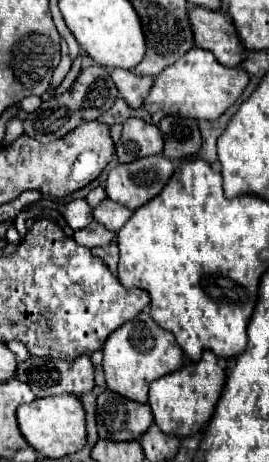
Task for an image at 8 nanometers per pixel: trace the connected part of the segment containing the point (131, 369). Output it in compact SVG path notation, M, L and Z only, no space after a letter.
M146 310L140 312L134 320L114 330L108 336L102 350L104 350L102 368L104 368L108 390L122 394L124 398L130 398L140 404L148 400L148 386L152 380L158 380L160 376L180 370L186 362L184 352L178 346L174 334L158 328L158 324L154 324L154 320Z

